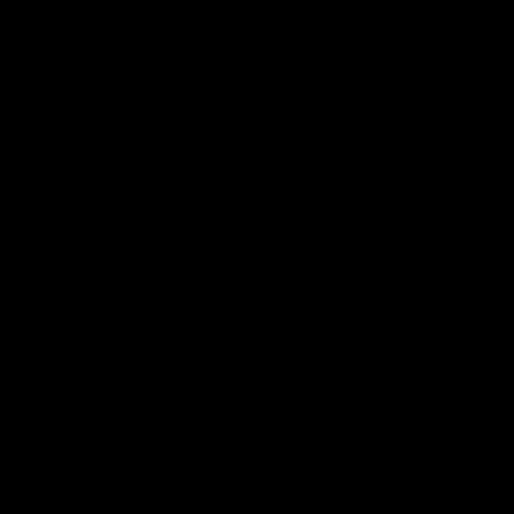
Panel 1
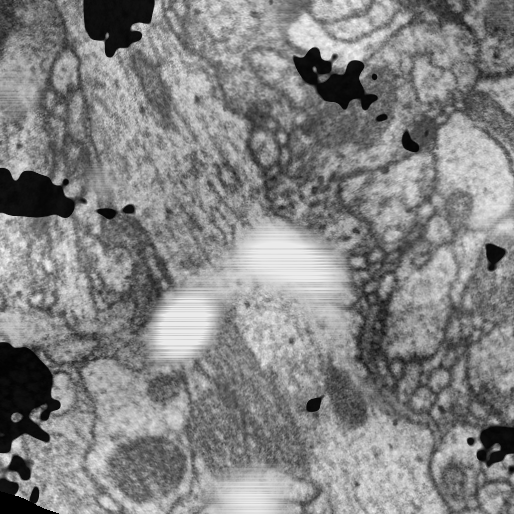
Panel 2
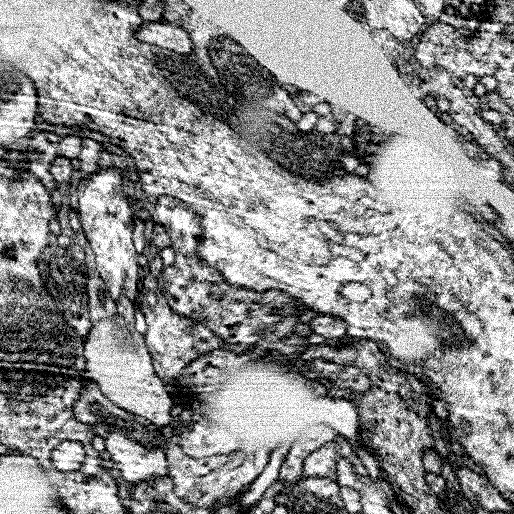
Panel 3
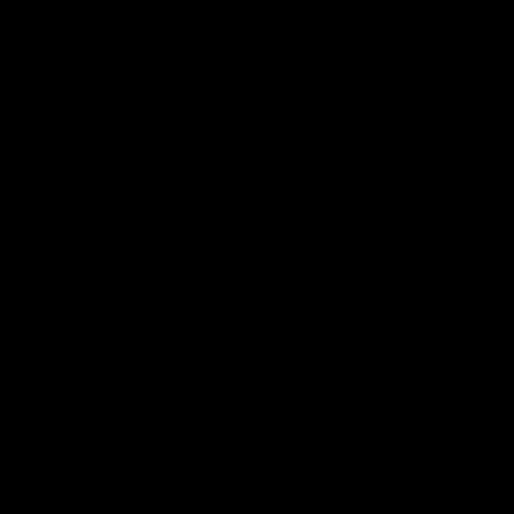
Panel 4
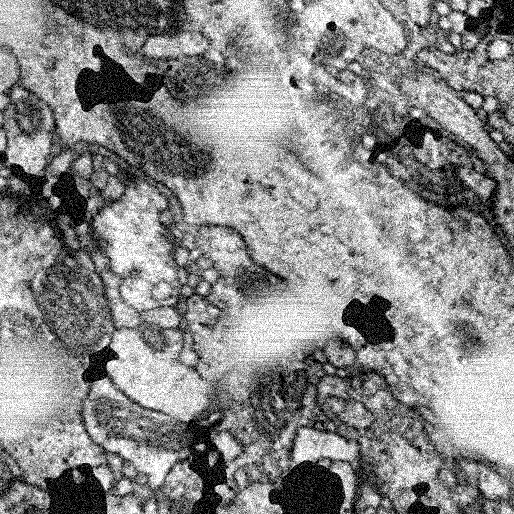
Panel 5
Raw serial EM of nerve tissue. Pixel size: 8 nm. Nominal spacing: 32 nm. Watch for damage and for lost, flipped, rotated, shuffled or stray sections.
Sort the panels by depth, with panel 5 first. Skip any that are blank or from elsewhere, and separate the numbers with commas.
5, 2, 3

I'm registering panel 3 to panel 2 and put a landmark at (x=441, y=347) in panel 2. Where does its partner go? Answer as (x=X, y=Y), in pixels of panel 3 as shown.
(x=74, y=198)

